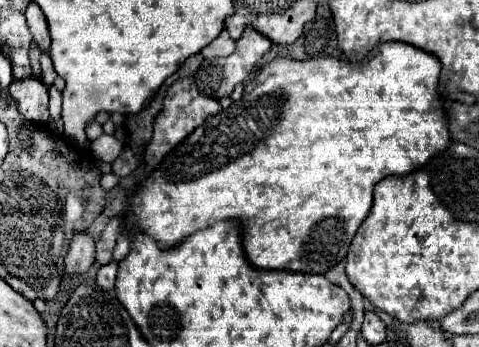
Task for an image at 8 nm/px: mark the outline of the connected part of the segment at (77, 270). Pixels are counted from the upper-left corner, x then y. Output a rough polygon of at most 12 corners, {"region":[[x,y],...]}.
{"region":[[75,233],[65,275],[83,275],[95,263],[95,241]]}

